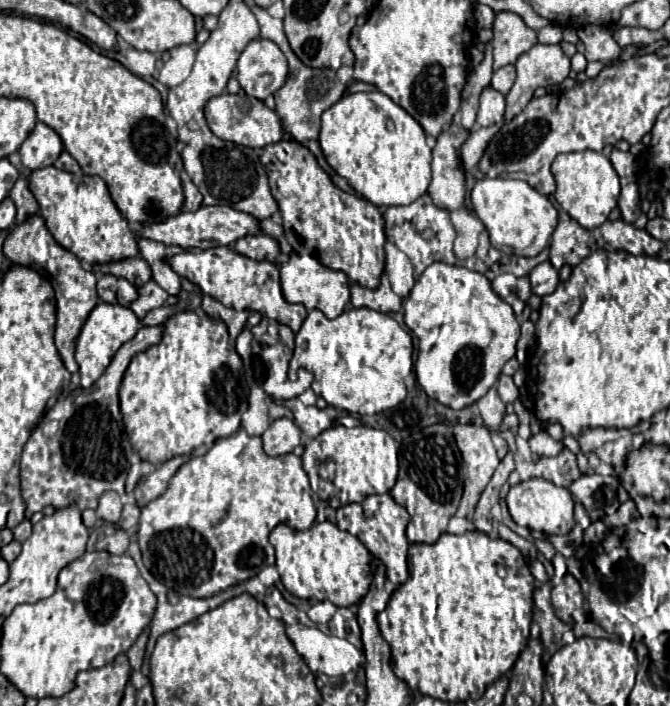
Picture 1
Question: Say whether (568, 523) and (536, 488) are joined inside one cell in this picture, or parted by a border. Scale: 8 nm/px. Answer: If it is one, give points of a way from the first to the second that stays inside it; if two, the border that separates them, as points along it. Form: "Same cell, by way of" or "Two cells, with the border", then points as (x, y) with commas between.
Same cell, by way of (568, 518)

